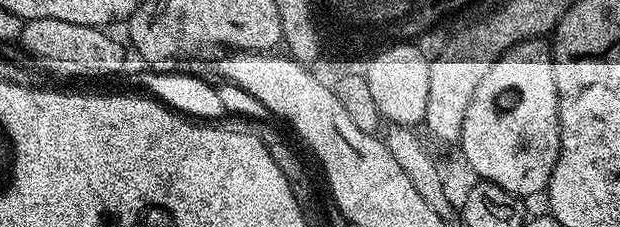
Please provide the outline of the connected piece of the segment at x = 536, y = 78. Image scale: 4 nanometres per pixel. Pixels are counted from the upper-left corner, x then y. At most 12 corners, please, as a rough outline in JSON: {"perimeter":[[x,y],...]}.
{"perimeter":[[543,38],[490,65],[458,150],[477,180],[529,197],[560,156]]}

